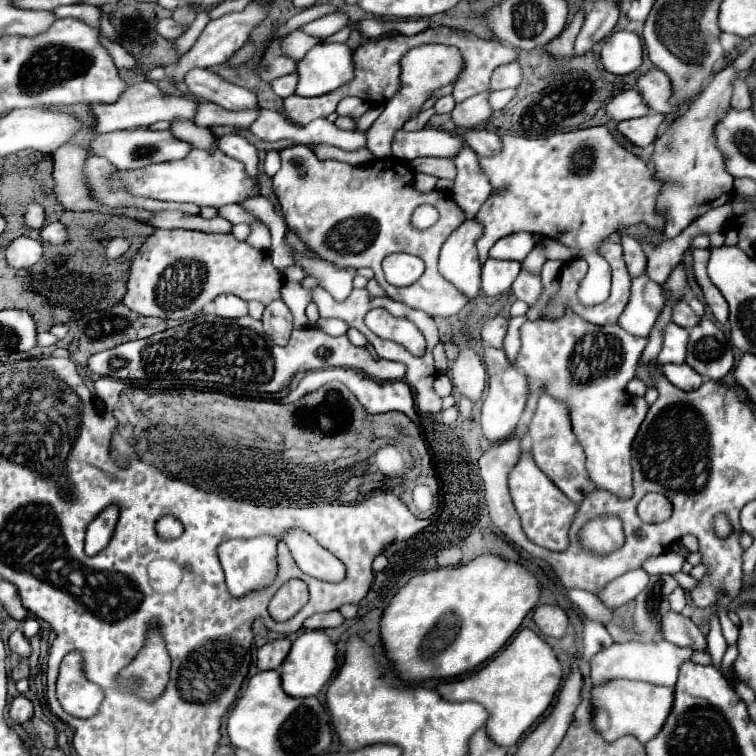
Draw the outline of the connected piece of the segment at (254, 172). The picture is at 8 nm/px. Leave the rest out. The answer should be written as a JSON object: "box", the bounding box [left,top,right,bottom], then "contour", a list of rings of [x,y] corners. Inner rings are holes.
{"box":[218,135,260,187],"contour":[[[224,135],[224,137],[218,139],[218,145],[220,145],[220,149],[222,149],[228,157],[244,163],[246,175],[260,187],[258,149],[256,149],[246,137],[242,137],[242,135]]]}

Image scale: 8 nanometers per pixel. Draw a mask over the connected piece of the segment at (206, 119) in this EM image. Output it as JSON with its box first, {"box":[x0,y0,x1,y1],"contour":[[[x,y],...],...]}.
{"box":[194,103,258,129],"contour":[[[198,103],[194,123],[200,125],[200,127],[234,125],[234,127],[240,127],[240,129],[248,129],[248,125],[254,121],[256,115],[258,115],[258,109],[250,111],[250,113],[230,113],[216,103]]]}

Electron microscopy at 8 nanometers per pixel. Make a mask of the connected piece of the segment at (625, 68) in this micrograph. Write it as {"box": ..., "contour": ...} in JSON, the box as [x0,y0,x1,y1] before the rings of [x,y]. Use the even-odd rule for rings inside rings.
{"box":[600,31,642,75],"contour":[[[616,31],[612,33],[600,51],[600,61],[608,73],[626,75],[642,63],[642,41],[636,33]]]}

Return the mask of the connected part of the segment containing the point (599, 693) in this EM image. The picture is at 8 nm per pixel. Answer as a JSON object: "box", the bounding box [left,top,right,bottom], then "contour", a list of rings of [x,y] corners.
{"box":[588,679,672,743],"contour":[[[614,679],[604,681],[600,685],[594,685],[588,695],[592,703],[592,725],[594,731],[606,741],[614,743],[616,739],[624,735],[636,737],[640,743],[650,741],[658,735],[658,729],[662,729],[670,705],[672,705],[672,689],[642,681],[628,681],[628,679]]]}

